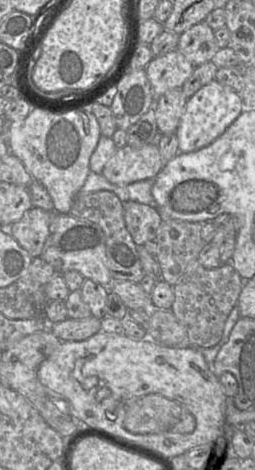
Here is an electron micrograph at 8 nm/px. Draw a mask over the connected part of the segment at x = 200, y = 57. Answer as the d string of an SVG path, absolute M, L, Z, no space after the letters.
M200 22L179 35L177 50L194 66L212 61L219 49L214 30L206 22Z

